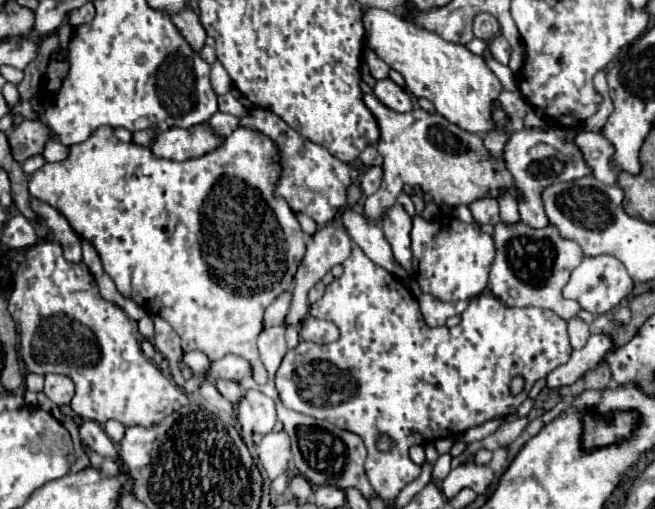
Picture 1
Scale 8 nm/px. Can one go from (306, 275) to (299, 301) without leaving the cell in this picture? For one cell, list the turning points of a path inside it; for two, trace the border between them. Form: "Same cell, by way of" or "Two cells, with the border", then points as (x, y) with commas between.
Same cell, by way of (301, 288)

